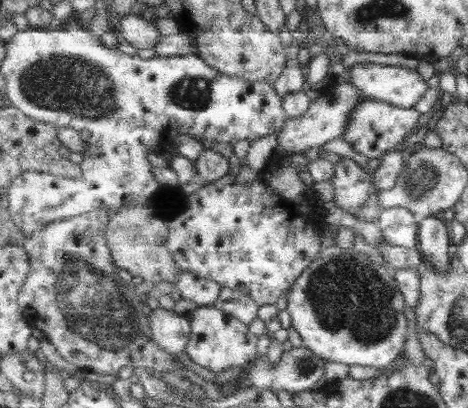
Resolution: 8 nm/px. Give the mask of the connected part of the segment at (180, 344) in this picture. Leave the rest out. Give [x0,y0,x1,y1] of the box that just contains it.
[149,307,192,356]

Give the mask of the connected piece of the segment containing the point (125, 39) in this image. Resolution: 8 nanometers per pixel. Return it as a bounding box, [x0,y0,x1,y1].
[116,13,161,49]

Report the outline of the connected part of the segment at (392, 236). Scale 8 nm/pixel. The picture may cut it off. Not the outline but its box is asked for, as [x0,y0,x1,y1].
[380,208,418,247]

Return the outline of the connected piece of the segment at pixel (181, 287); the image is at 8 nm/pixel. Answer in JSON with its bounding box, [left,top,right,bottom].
[176,272,222,307]

